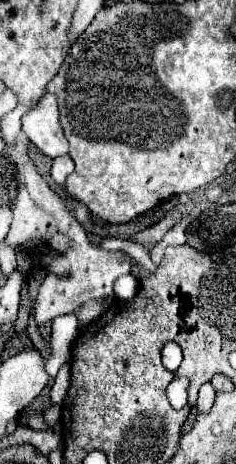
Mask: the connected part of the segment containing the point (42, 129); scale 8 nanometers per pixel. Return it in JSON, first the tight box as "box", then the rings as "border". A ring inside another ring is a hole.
{"box":[23,93,69,157],"border":[[[45,93],[39,105],[23,117],[23,133],[47,157],[61,157],[69,151],[69,143],[59,125],[57,99],[51,93]]]}

